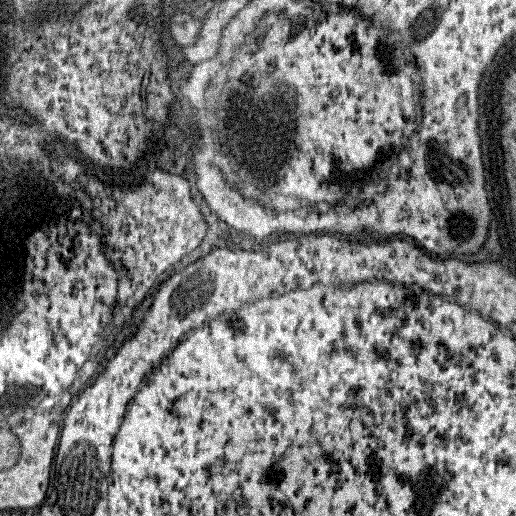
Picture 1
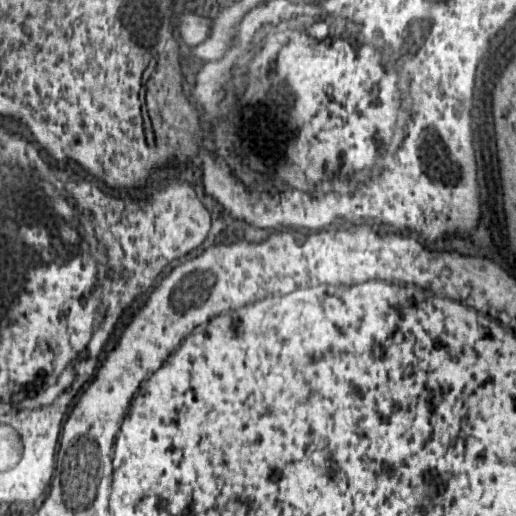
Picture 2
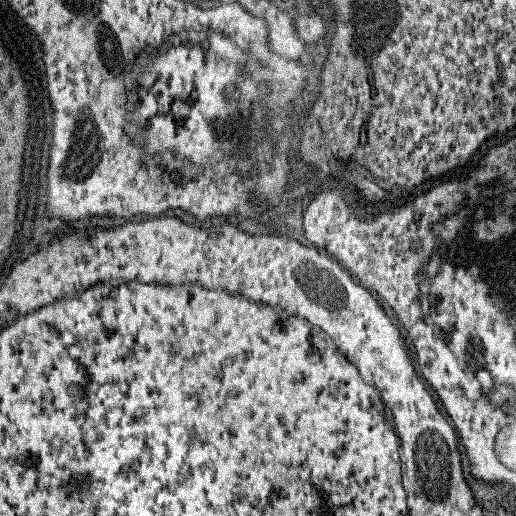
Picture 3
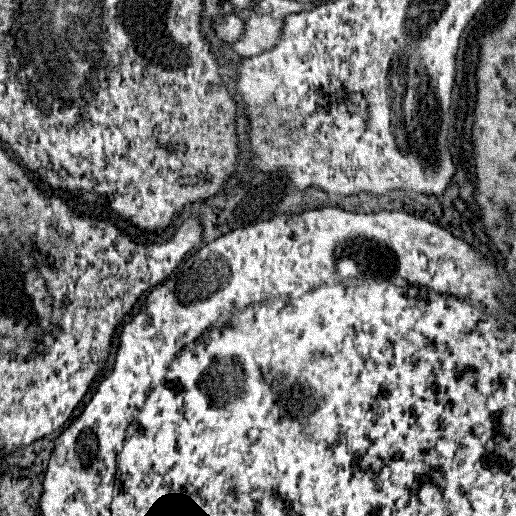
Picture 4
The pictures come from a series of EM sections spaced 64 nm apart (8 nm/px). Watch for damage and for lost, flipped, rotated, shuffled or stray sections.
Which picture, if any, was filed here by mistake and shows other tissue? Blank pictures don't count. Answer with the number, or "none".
none

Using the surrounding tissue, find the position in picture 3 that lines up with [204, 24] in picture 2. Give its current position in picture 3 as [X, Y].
[311, 24]

